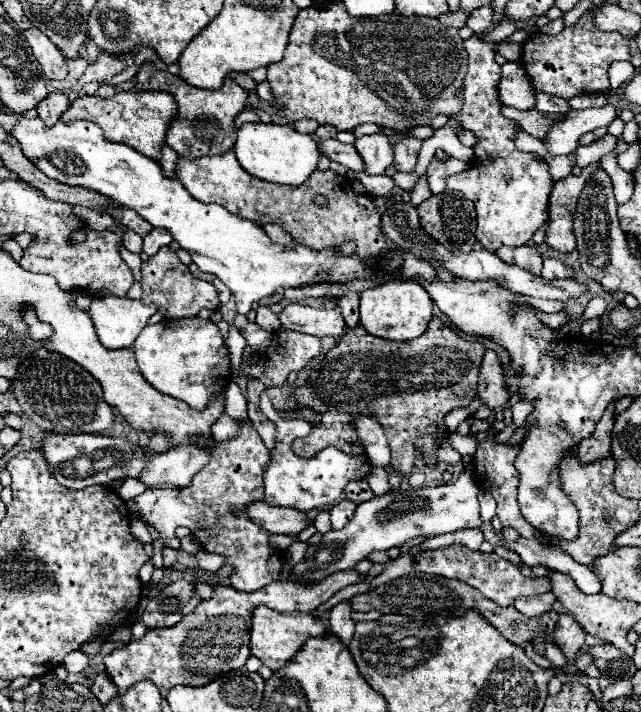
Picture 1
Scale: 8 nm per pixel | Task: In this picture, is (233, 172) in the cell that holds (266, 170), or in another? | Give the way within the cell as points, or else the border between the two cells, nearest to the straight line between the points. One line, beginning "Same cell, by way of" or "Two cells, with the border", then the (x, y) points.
Two cells, with the border (234, 150), (241, 167), (248, 174), (261, 181), (300, 187), (317, 170)

